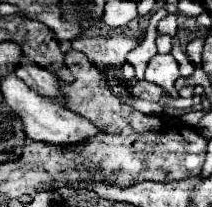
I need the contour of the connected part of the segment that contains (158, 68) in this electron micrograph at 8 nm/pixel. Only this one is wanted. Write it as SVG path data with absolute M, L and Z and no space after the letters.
M156 54L146 68L146 80L174 92L174 82L180 78L178 62L170 54Z

